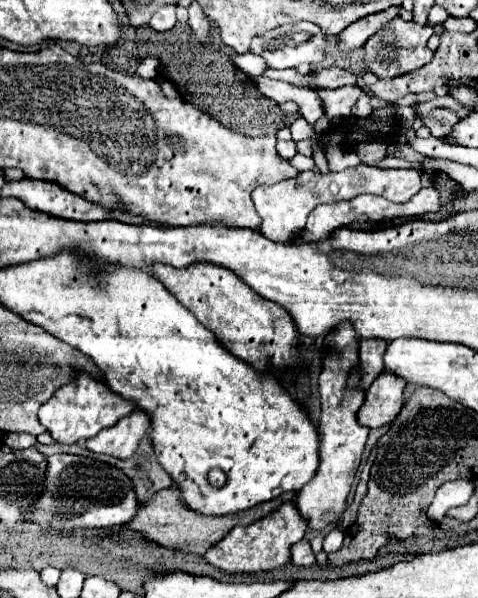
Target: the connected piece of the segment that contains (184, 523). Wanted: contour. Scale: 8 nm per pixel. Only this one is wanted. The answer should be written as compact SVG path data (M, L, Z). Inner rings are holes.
M168 487L168 489L162 489L156 495L152 495L152 499L148 499L148 503L142 503L140 511L136 513L136 519L132 519L132 523L128 523L126 527L130 527L132 531L140 533L142 539L148 539L150 543L160 543L162 547L178 549L182 553L204 555L216 541L222 541L232 527L256 523L258 519L266 517L268 513L272 513L280 505L282 505L280 499L272 499L268 503L260 503L260 505L256 505L256 507L252 507L248 511L240 511L236 515L208 517L208 515L200 515L196 511L190 511L180 501L180 491L176 487Z

